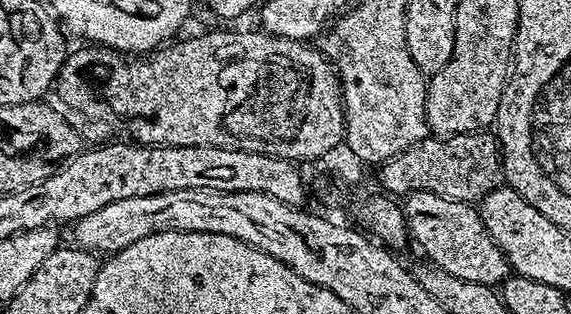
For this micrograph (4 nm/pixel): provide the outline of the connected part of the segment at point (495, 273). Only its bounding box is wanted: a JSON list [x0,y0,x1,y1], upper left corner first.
[404,191,511,285]

